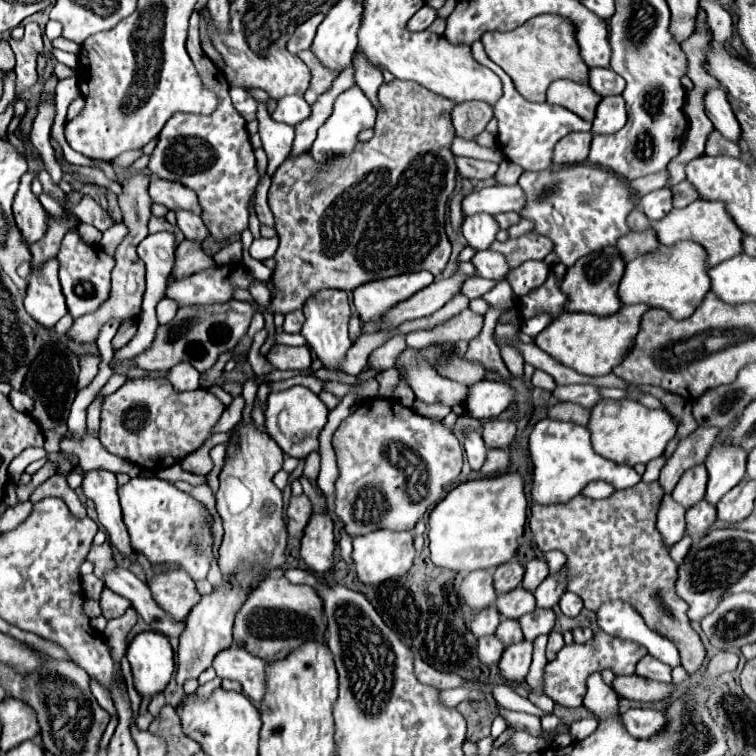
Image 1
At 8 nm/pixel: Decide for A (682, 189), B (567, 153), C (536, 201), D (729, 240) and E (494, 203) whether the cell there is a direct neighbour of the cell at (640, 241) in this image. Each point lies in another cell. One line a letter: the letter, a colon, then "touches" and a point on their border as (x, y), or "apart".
A: apart
B: apart
C: touches (620, 237)
D: touches (655, 236)
E: apart

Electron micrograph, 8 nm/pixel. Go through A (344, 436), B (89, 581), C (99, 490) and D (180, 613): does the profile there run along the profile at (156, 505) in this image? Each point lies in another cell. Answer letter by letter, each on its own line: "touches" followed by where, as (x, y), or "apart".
A: apart
B: apart
C: touches (122, 519)
D: touches (186, 573)

